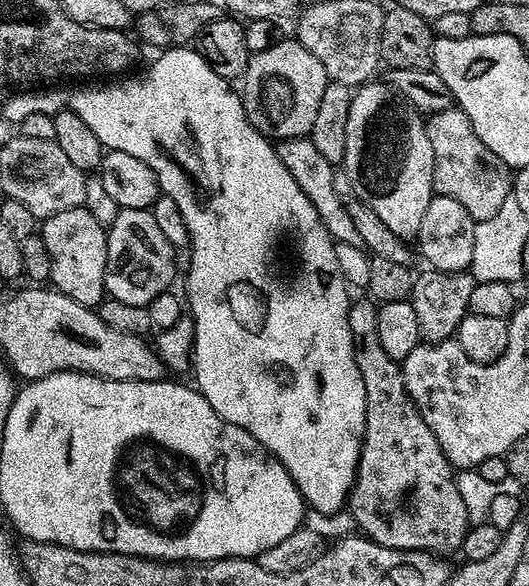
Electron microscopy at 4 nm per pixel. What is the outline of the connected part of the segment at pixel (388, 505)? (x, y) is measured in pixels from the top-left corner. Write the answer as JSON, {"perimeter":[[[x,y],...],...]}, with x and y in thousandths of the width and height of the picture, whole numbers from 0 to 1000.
{"perimeter":[[[664,512],[658,531],[658,558],[669,573],[669,611],[681,647],[688,647],[692,683],[692,727],[684,744],[684,768],[677,778],[677,812],[669,833],[662,836],[658,870],[690,915],[735,937],[786,937],[820,947],[843,947],[836,944],[851,944],[856,937],[858,942],[871,939],[873,922],[890,891],[877,865],[877,852],[870,852],[864,819],[854,807],[851,814],[851,785],[777,684],[758,621],[743,616],[726,592],[718,592],[711,565],[715,520],[705,512],[690,512]]]}

